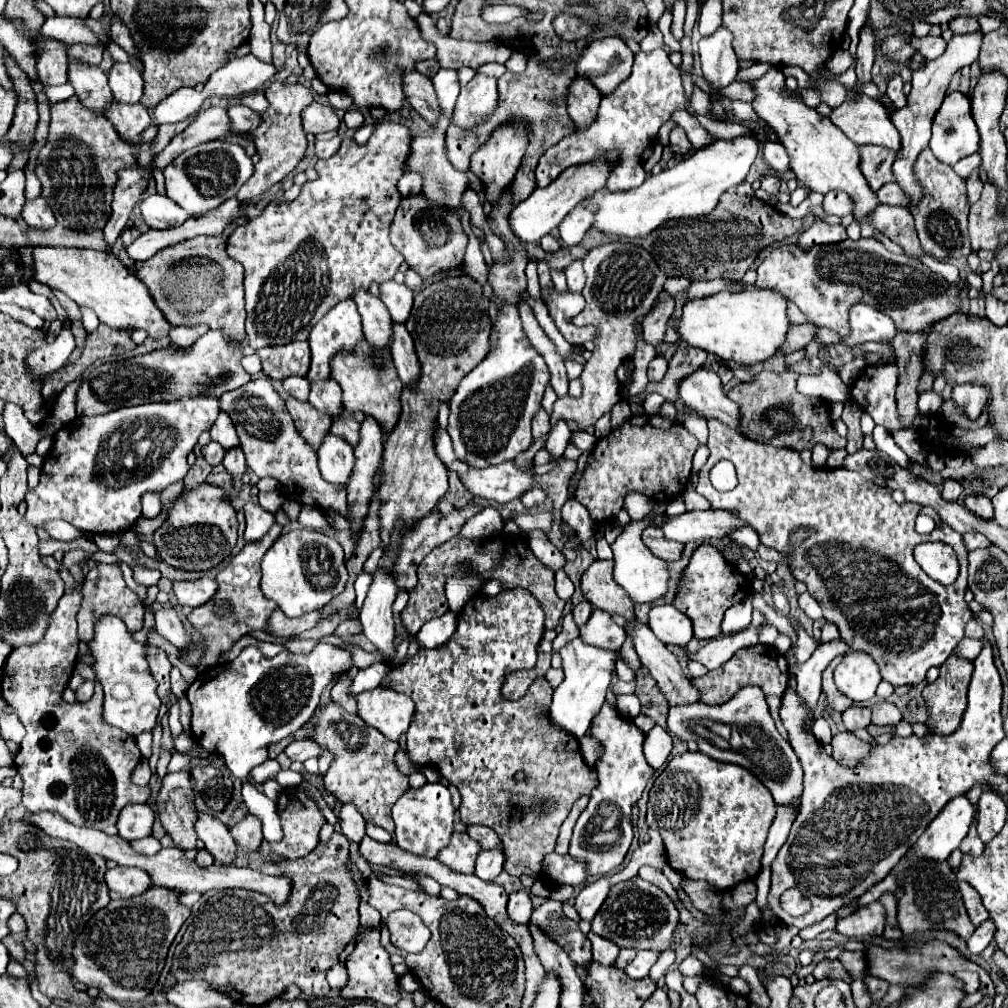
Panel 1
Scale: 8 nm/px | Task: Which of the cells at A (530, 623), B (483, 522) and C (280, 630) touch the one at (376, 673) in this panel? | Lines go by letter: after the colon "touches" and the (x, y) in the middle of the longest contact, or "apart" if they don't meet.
A: touches (384, 676)
B: apart
C: apart

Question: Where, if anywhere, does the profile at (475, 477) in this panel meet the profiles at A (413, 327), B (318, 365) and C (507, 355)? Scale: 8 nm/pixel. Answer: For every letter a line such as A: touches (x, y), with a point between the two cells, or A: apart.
A: touches (437, 452)
B: apart
C: touches (466, 462)

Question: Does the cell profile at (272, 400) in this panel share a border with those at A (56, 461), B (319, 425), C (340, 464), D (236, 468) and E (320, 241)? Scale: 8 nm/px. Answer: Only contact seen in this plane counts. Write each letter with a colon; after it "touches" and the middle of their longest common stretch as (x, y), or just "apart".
A: touches (219, 403)
B: touches (297, 428)
C: touches (322, 475)
D: touches (244, 456)
E: apart

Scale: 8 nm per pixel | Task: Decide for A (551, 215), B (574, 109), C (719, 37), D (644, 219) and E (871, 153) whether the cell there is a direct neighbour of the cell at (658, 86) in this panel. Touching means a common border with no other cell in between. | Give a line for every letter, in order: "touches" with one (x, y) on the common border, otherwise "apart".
A: touches (555, 178)
B: touches (595, 116)
C: apart
D: touches (635, 187)
E: apart

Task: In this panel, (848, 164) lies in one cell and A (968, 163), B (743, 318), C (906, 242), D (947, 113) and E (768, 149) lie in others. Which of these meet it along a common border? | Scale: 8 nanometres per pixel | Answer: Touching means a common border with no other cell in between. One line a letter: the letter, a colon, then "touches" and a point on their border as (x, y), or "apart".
A: apart
B: apart
C: touches (871, 211)
D: apart
E: touches (787, 153)

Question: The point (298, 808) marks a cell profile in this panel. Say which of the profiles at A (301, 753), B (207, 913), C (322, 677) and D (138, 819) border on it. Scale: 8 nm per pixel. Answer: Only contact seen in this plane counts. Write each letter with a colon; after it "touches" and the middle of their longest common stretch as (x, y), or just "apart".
A: apart
B: touches (299, 857)
C: touches (280, 824)
D: apart

